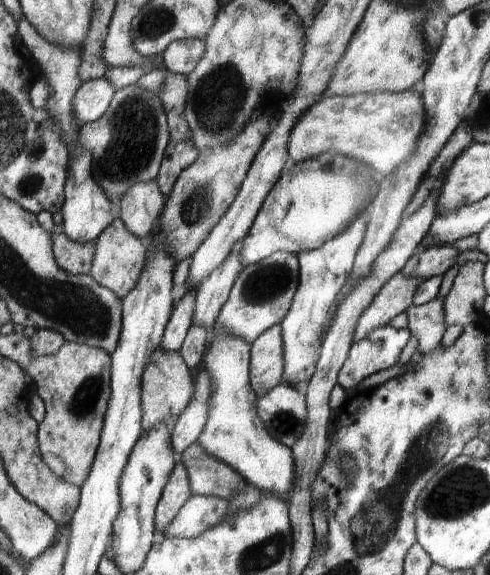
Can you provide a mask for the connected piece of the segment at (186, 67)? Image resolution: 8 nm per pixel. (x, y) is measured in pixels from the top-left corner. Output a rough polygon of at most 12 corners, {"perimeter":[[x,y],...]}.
{"perimeter":[[207,40],[177,41],[164,53],[166,67],[191,75]]}

